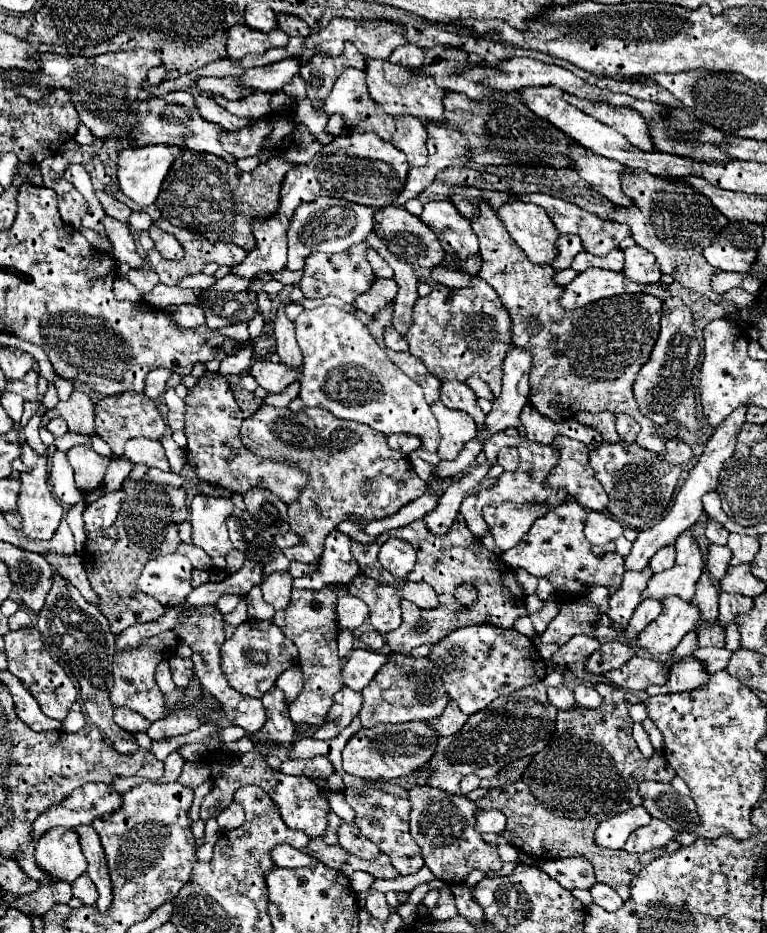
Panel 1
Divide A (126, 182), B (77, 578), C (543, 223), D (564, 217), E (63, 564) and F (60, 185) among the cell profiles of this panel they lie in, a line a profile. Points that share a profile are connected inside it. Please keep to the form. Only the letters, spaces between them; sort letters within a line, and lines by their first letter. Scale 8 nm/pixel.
A
B E
C
D
F

